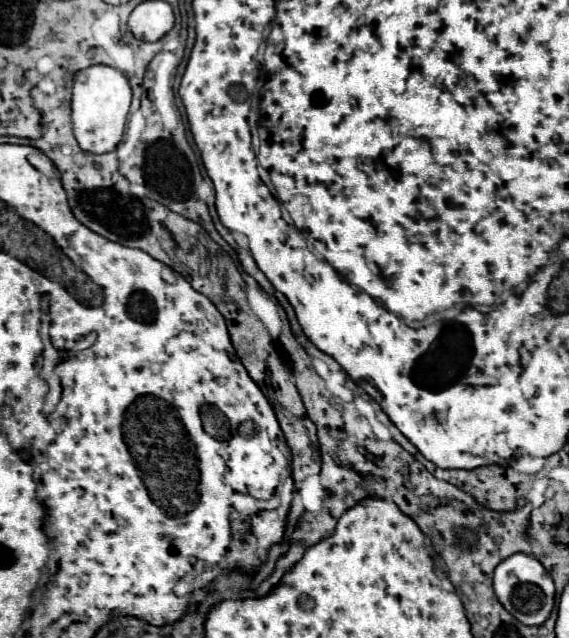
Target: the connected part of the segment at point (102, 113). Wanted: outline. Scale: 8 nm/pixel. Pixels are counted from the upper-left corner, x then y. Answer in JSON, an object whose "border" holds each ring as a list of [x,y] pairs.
{"border":[[[92,65],[82,69],[74,77],[74,95],[72,95],[72,125],[78,145],[88,153],[108,153],[114,151],[122,141],[126,117],[130,111],[130,83],[128,79],[106,65]]]}

